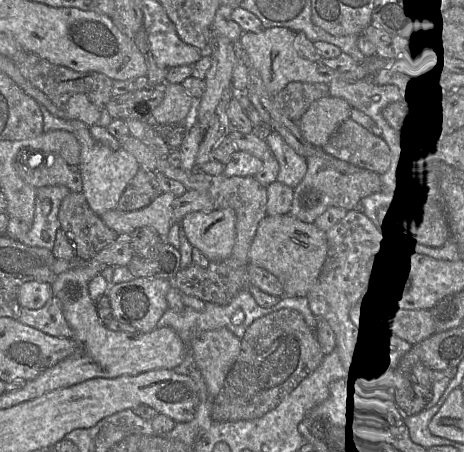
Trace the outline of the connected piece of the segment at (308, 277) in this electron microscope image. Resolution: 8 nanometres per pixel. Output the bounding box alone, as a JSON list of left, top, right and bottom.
[248,213,327,297]

